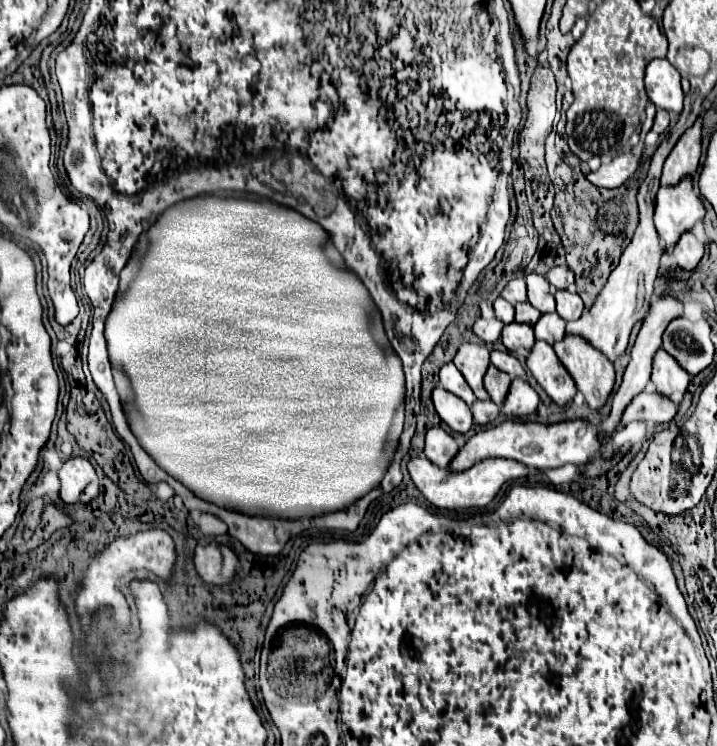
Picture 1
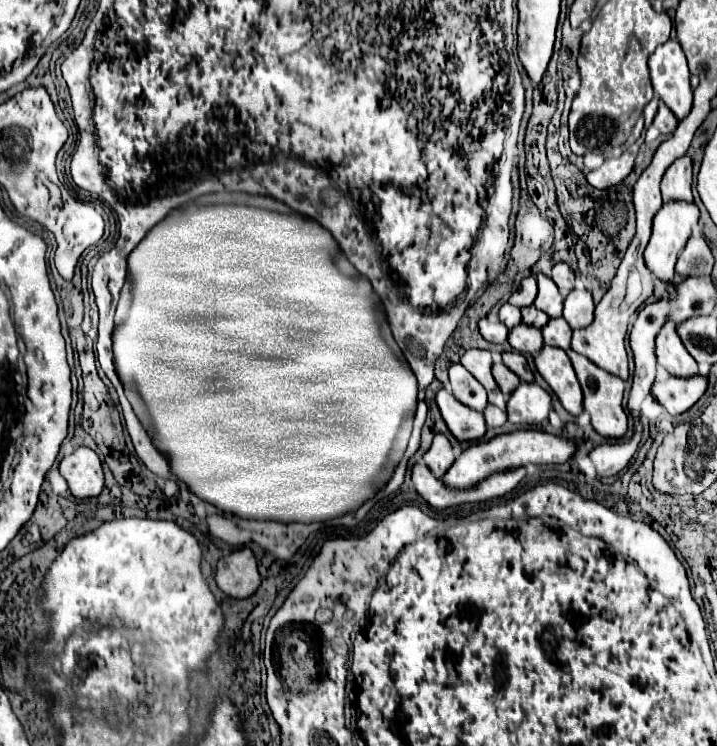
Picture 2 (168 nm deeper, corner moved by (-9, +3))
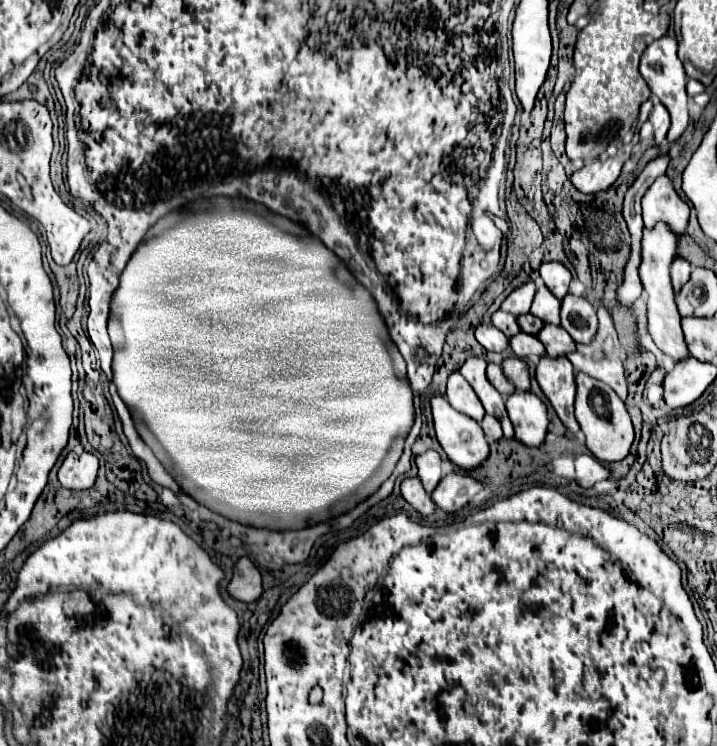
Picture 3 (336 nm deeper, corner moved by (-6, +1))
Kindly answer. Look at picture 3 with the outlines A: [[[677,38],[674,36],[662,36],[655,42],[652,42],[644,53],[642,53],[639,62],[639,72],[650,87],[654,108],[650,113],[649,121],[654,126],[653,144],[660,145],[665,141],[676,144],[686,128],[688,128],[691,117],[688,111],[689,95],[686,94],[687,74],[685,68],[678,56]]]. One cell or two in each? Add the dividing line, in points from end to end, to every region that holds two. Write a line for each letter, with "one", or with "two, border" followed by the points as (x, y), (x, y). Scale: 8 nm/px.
A: two, border (655, 100), (661, 103), (670, 118), (670, 125), (666, 134), (667, 140)

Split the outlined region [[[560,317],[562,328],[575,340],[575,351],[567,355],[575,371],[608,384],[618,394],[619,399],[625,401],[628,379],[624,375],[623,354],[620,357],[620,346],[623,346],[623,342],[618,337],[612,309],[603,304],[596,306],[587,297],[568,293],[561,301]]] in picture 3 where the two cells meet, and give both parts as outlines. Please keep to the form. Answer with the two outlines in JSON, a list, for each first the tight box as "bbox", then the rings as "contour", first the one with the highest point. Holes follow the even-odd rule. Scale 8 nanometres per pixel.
[{"bbox":[561,293,598,344],"contour":[[[568,293],[561,301],[561,325],[575,343],[590,344],[598,329],[597,306],[587,297]]]},{"bbox":[567,304,628,401],"contour":[[[598,304],[597,319],[599,323],[598,329],[590,344],[575,343],[575,351],[570,352],[567,358],[572,363],[576,372],[582,372],[595,378],[595,380],[601,380],[603,383],[608,384],[618,394],[619,399],[625,401],[628,394],[628,379],[624,375],[623,354],[620,357],[620,346],[623,346],[623,342],[618,337],[612,309],[603,306],[603,304]]]}]

